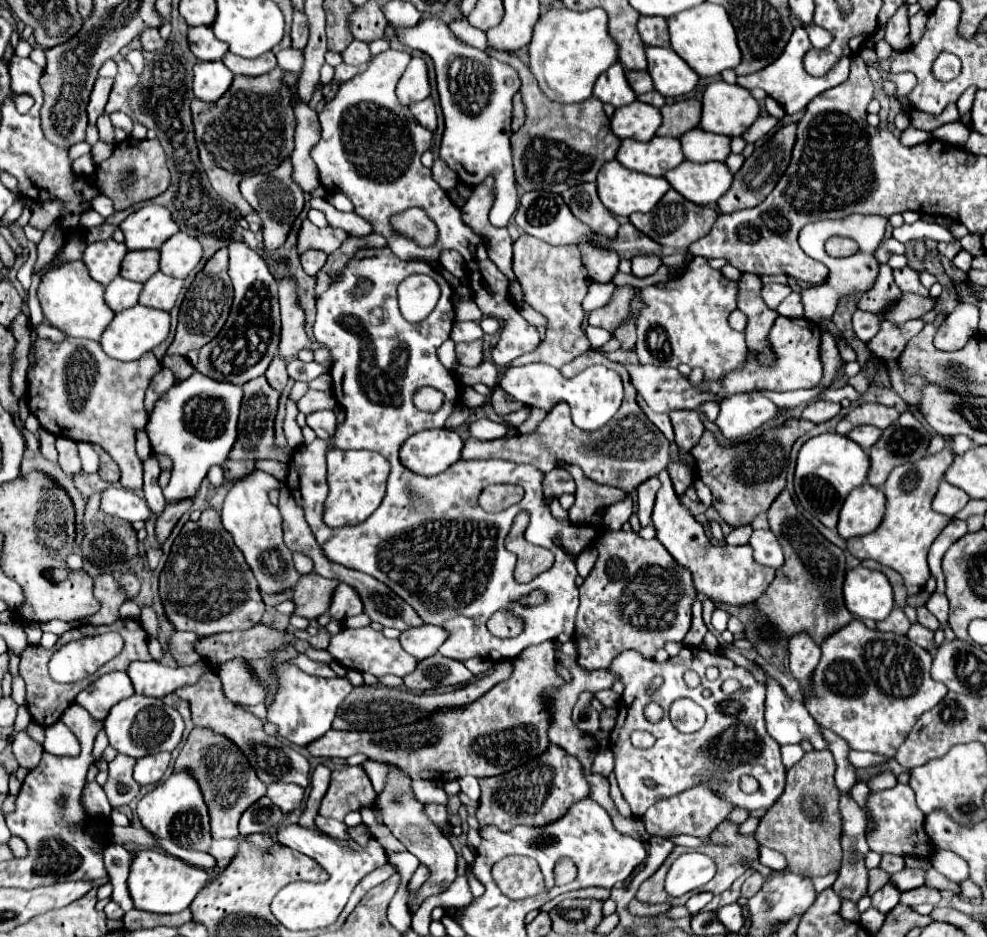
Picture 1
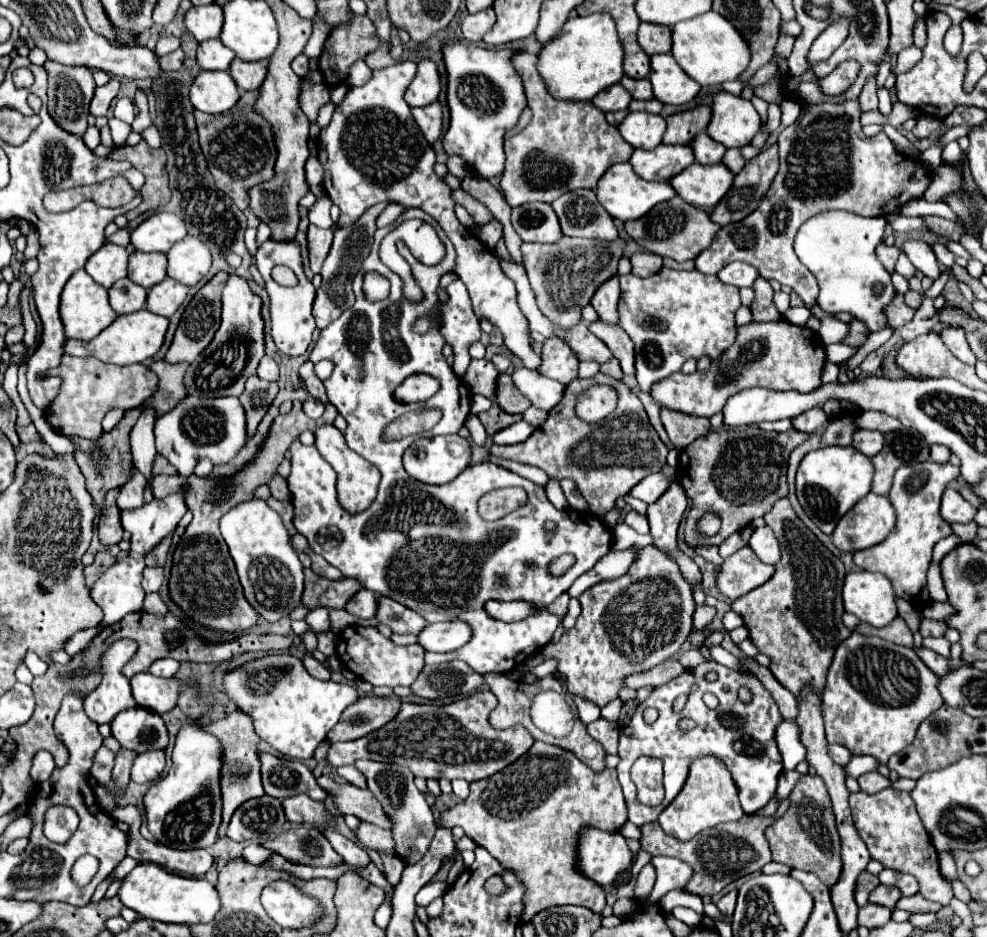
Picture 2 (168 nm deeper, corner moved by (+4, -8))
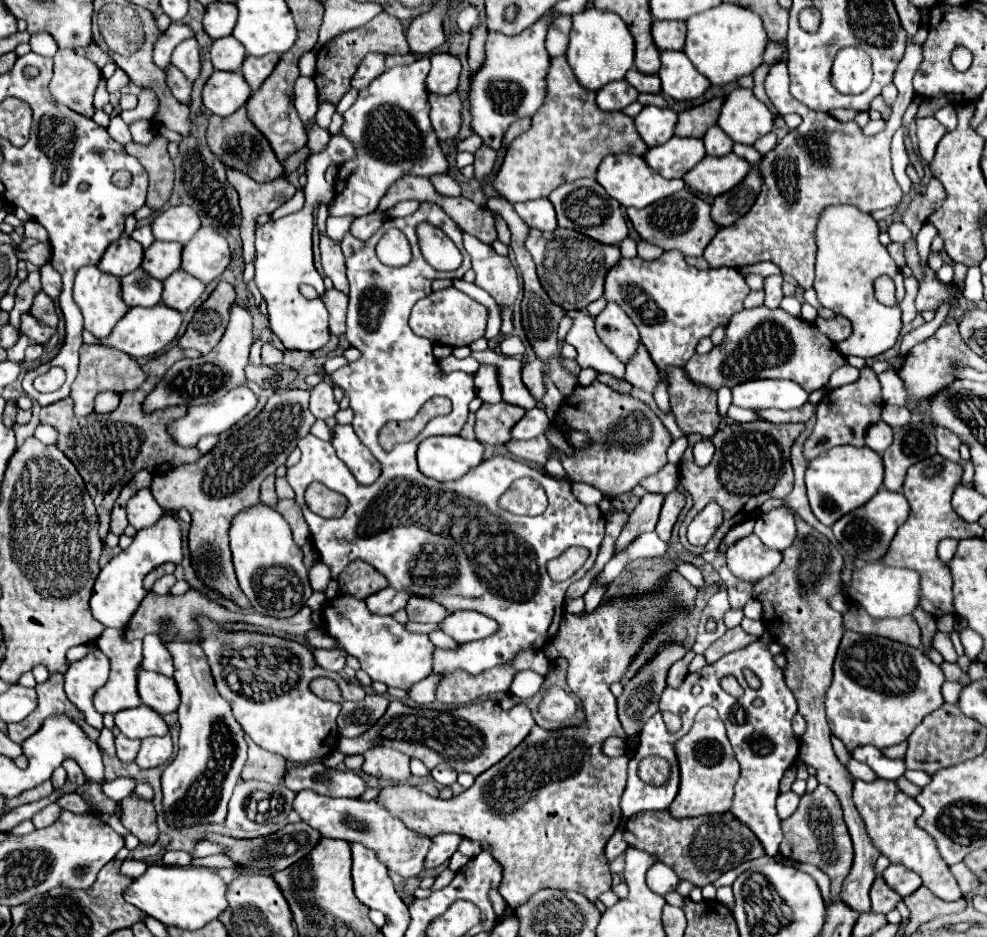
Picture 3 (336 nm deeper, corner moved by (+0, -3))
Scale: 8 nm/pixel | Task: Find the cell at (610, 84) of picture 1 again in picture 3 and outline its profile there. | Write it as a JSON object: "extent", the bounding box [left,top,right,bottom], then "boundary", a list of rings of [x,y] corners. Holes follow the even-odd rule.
{"extent":[598,80,638,112],"boundary":[[[626,80],[620,82],[610,82],[606,84],[602,90],[598,90],[598,106],[606,112],[614,112],[614,110],[622,110],[628,104],[632,104],[638,96],[636,88],[630,88],[630,84],[626,84]]]}

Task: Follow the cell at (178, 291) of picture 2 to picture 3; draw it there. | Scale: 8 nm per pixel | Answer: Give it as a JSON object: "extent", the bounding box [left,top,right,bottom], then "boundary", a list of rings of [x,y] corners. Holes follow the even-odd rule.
{"extent":[162,270,204,312],"boundary":[[[176,270],[164,280],[162,302],[178,312],[186,312],[202,292],[204,284],[198,278],[186,274],[184,270]]]}

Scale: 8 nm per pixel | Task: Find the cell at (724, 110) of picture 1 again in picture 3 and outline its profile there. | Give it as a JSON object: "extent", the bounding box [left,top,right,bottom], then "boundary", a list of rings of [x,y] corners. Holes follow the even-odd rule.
{"extent":[718,90,772,144],"boundary":[[[732,90],[722,106],[718,126],[734,140],[742,144],[754,144],[760,136],[772,130],[772,114],[764,102],[760,102],[752,90]]]}

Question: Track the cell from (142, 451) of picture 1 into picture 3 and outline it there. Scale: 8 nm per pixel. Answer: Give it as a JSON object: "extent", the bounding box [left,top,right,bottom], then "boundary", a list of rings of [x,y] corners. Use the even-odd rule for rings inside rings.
{"extent":[96,392,120,414],"boundary":[[[102,392],[98,398],[96,398],[96,412],[98,414],[106,414],[106,412],[112,412],[114,406],[118,406],[120,400],[116,394],[112,392]]]}

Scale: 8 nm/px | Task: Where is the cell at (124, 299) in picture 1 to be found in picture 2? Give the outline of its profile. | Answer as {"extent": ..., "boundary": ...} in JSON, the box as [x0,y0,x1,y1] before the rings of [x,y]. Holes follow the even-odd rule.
{"extent":[110,279,146,315],"boundary":[[[120,279],[116,281],[110,289],[110,305],[118,315],[126,315],[126,313],[134,313],[140,311],[146,305],[146,289],[136,285],[134,281]]]}

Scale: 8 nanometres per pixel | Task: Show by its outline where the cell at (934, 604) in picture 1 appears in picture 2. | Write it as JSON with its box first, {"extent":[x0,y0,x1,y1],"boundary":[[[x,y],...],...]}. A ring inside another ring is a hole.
{"extent":[920,619,946,637],"boundary":[[[922,619],[920,625],[920,635],[922,637],[942,637],[946,633],[946,623],[944,621],[932,621],[932,619]]]}

